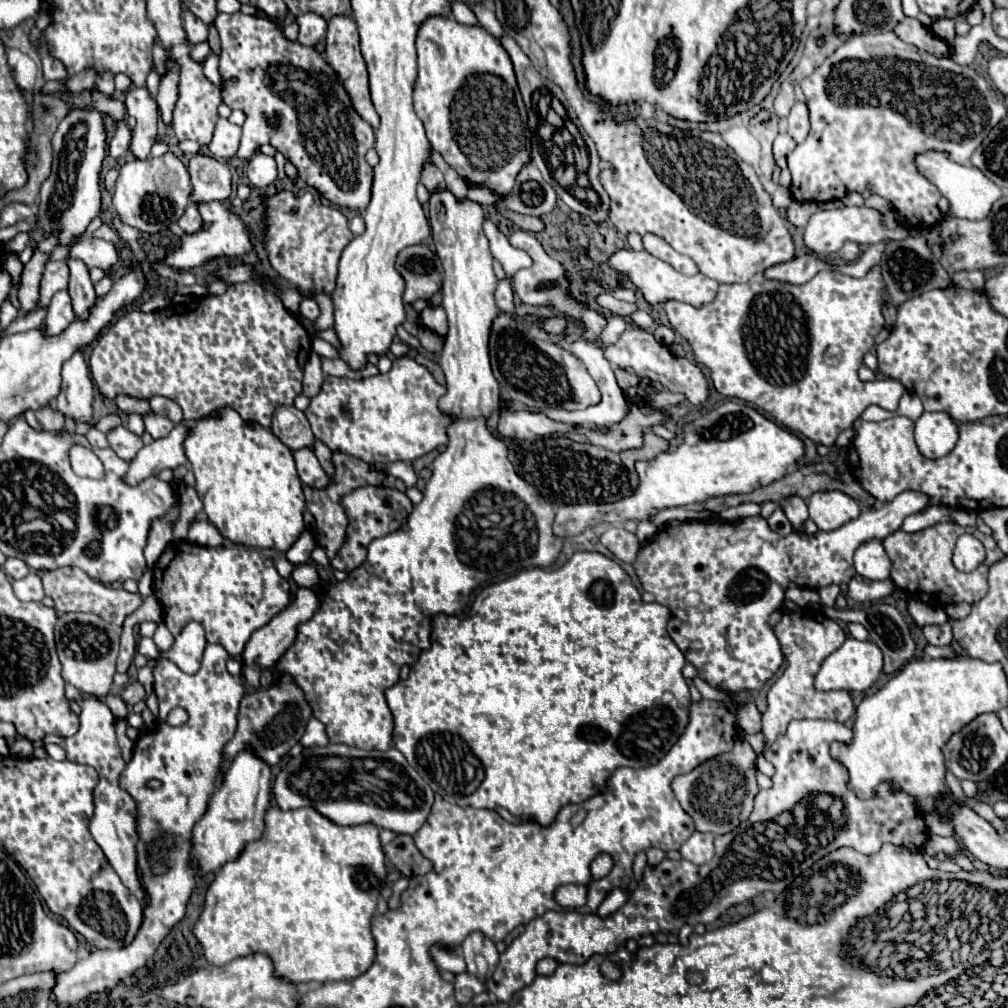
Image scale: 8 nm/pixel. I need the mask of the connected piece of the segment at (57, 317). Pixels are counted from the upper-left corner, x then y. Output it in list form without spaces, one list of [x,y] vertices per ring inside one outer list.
[[[60,290],[54,294],[48,314],[46,314],[46,326],[48,332],[62,332],[68,328],[68,324],[74,320],[74,310],[72,310],[72,300],[68,290]]]

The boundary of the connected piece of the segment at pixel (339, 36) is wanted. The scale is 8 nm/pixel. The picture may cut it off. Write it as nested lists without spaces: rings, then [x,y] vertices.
[[[334,16],[328,22],[328,34],[326,34],[326,62],[334,68],[334,72],[338,74],[340,84],[346,88],[352,106],[356,108],[356,112],[362,116],[362,120],[366,120],[374,130],[380,124],[380,118],[376,116],[376,110],[372,108],[372,100],[368,96],[368,72],[364,68],[364,58],[360,56],[360,42],[358,42],[358,32],[356,32],[356,22],[348,16]]]

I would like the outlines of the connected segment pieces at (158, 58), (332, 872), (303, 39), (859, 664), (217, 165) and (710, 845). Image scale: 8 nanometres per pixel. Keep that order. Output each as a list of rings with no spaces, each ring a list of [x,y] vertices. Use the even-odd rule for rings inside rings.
[[[156,42],[156,46],[154,46],[154,64],[156,64],[156,72],[158,72],[160,78],[164,78],[164,74],[166,74],[164,60],[166,60],[166,52],[164,52],[164,50],[160,48],[160,44]]]
[[[272,806],[264,820],[266,830],[262,838],[250,842],[238,860],[220,868],[206,892],[206,904],[194,928],[206,960],[222,966],[238,956],[264,952],[272,958],[276,976],[296,984],[352,980],[364,974],[376,958],[370,920],[386,882],[386,856],[378,838],[378,826],[338,826],[312,806],[296,810]]]
[[[308,12],[296,18],[298,26],[300,26],[300,36],[298,42],[304,46],[314,46],[316,42],[322,40],[322,36],[326,34],[326,20]]]
[[[846,638],[844,644],[834,650],[820,666],[814,686],[816,690],[848,690],[848,692],[862,692],[868,690],[882,674],[882,652],[876,648],[874,642],[860,642],[856,638]]]
[[[194,154],[188,162],[188,172],[192,178],[190,202],[224,202],[232,194],[232,174],[226,162],[216,160],[206,154]]]
[[[694,832],[680,848],[680,854],[684,860],[692,862],[692,864],[702,864],[706,860],[710,860],[714,856],[714,836],[712,834],[702,834],[702,832]]]

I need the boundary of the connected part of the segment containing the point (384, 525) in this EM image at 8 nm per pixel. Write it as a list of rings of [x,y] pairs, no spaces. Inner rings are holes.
[[[384,484],[356,488],[350,494],[342,496],[340,504],[344,506],[344,512],[348,516],[348,528],[346,528],[346,540],[338,550],[336,558],[330,560],[330,564],[336,570],[346,570],[346,572],[350,572],[352,568],[358,568],[364,562],[366,548],[374,538],[382,538],[390,532],[396,532],[400,526],[404,526],[404,520],[408,520],[414,506],[404,492],[398,492],[396,488],[384,486]]]

